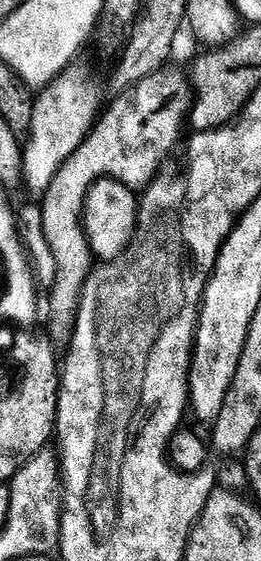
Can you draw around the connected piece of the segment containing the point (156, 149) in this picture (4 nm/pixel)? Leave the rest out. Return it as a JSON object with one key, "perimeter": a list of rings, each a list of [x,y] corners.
{"perimeter":[[[158,73],[139,83],[133,93],[132,107],[121,103],[105,117],[103,115],[82,146],[61,166],[43,195],[45,204],[41,207],[41,227],[45,230],[45,239],[49,242],[49,251],[57,262],[58,271],[57,284],[49,299],[48,332],[56,344],[68,345],[73,342],[73,326],[77,323],[81,291],[95,263],[83,226],[89,189],[103,178],[113,178],[132,187],[138,186],[139,181],[140,186],[148,186],[179,139],[181,125],[184,125],[187,117],[187,105],[179,97],[169,98],[173,91],[170,83],[162,77]]]}

